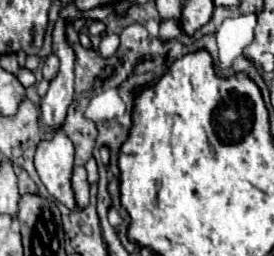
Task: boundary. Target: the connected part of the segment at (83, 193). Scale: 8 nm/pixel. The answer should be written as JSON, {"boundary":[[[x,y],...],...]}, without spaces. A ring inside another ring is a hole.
{"boundary":[[[76,166],[74,176],[72,176],[72,188],[76,194],[76,202],[80,208],[88,206],[88,182],[86,182],[86,168]]]}

